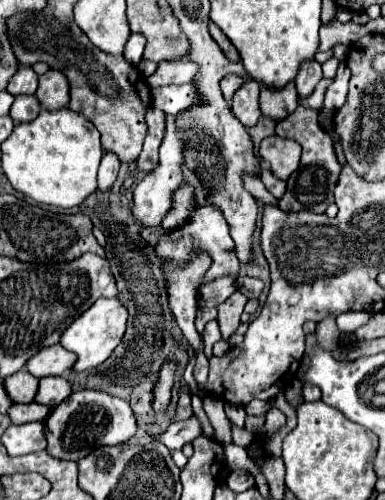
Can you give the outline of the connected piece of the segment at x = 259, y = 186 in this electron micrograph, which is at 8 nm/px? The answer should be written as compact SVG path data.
M245 177L245 189L251 191L251 195L255 199L259 199L263 205L276 205L278 203L278 201L271 199L271 195L265 191L263 183L259 179L255 179L255 177Z

